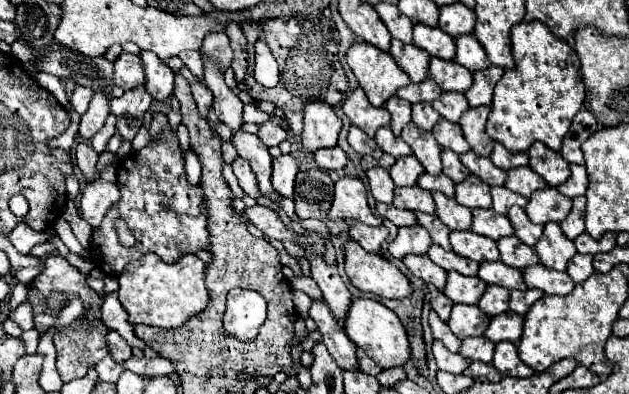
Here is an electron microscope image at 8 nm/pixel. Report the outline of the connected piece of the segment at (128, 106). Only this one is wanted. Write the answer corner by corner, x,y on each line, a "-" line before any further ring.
145,86
127,90
121,98
111,100
111,112
117,116
117,130
121,132
123,140
133,140
143,124
143,114
151,106
151,102
151,94
147,94

